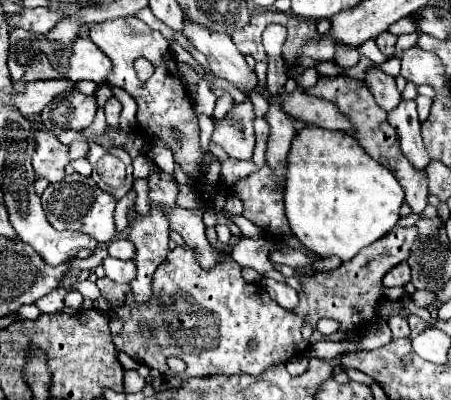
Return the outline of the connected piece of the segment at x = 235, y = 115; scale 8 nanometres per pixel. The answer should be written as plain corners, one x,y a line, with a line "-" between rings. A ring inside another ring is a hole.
249,101
235,103
235,107
217,121
211,143
223,147
233,159
251,159
255,147
253,119
253,105

